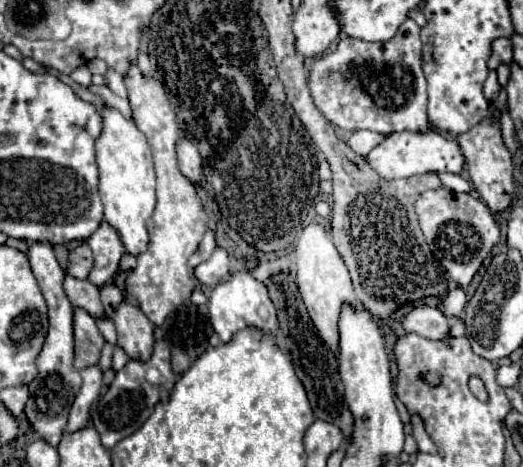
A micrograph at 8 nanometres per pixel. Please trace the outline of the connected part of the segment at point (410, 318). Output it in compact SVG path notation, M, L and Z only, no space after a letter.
M415 307L403 321L409 333L417 333L425 339L439 341L449 333L449 319L433 307Z

